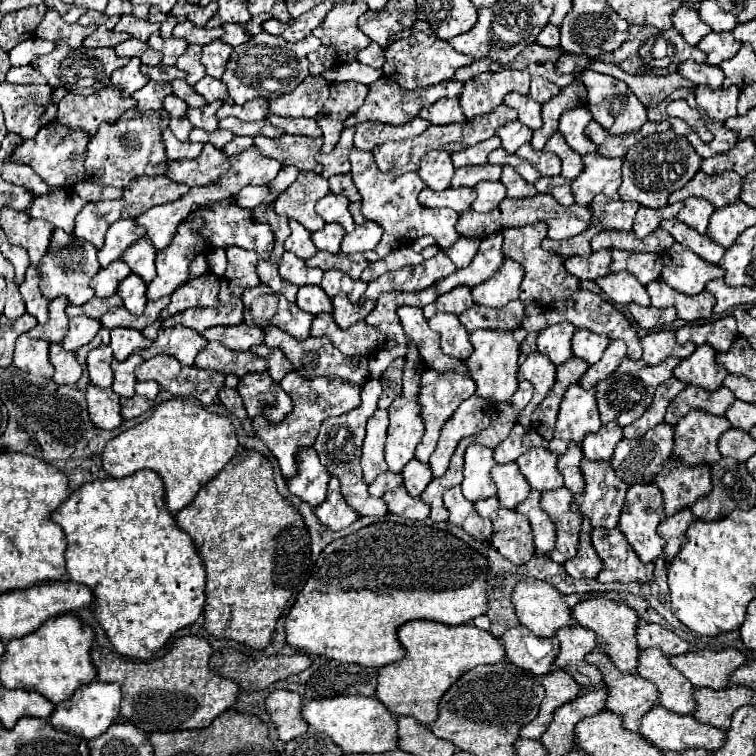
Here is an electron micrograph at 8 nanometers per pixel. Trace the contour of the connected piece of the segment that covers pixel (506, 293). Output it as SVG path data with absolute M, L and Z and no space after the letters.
M505 259L503 267L497 271L495 277L489 281L473 287L473 299L475 303L491 309L501 309L509 301L515 301L519 297L519 285L523 279L523 267L515 261Z

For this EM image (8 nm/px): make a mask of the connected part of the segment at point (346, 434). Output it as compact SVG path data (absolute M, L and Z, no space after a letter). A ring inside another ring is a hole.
M367 379L367 383L361 389L361 405L355 407L353 411L345 413L345 415L331 417L331 419L323 421L323 425L319 429L319 435L317 435L317 441L313 445L321 463L329 471L329 475L337 477L341 481L341 495L347 501L347 505L351 509L355 509L355 513L359 517L371 517L375 521L379 521L387 515L387 505L383 503L383 499L375 499L367 493L367 485L363 481L359 457L361 457L361 445L363 445L363 439L365 439L365 425L367 425L367 419L377 411L379 395L381 395L381 381L379 379ZM325 443L333 449L325 449Z

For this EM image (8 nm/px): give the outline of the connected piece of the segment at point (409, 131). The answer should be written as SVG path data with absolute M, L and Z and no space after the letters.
M415 117L409 121L409 125L383 125L383 123L361 123L355 131L355 147L363 151L375 149L375 145L381 145L385 141L401 141L405 137L415 137L423 133L431 123Z

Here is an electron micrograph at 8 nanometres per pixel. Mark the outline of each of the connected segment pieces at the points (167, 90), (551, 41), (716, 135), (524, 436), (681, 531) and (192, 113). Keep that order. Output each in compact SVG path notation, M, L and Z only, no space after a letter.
M149 81L143 89L139 89L133 99L137 101L137 109L139 111L157 111L161 109L163 99L171 95L171 85L169 83L157 83L157 81Z
M547 25L539 35L537 35L539 45L547 45L549 49L559 47L559 29L555 25Z
M703 113L703 121L705 121L707 129L713 133L713 141L711 143L703 143L703 159L727 153L727 151L731 151L735 147L735 143L737 143L737 133L735 131L725 129L723 123L711 121L705 113Z
M515 425L509 433L509 437L505 441L501 441L501 445L495 447L495 461L497 463L511 463L517 461L519 455L527 453L527 449L533 447L545 447L547 449L549 441L545 441L539 433L535 433L535 429L531 427L523 427L523 425Z
M681 509L681 511L675 513L673 517L667 517L667 519L659 525L657 533L659 533L659 537L663 537L665 541L683 539L687 527L689 527L693 521L695 521L693 513L691 513L689 509Z
M213 101L213 103L207 103L205 107L199 107L199 109L189 109L187 111L187 117L191 121L193 127L199 127L203 131L215 131L217 129L217 109L221 107L221 101Z

